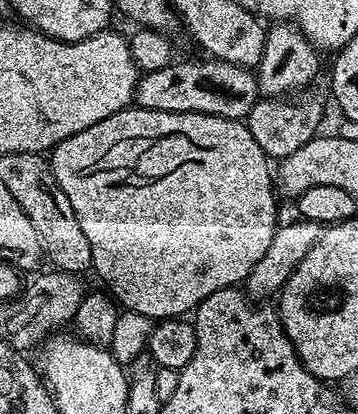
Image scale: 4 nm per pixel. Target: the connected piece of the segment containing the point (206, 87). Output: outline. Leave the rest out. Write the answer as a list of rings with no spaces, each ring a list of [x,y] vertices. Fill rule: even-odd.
[[[199,57],[200,59],[188,59],[185,63],[173,61],[166,65],[166,69],[154,69],[145,71],[137,78],[135,106],[162,113],[206,113],[214,117],[226,117],[227,119],[247,120],[250,109],[261,98],[260,87],[256,84],[256,76],[247,67],[230,65],[221,59],[211,57]]]

